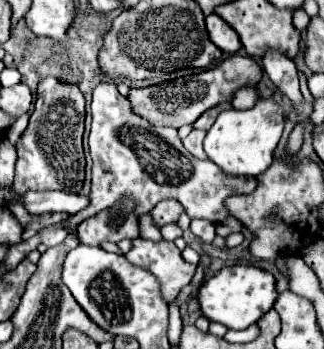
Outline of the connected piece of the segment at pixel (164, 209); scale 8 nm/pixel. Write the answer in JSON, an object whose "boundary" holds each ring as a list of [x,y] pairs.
{"boundary":[[[166,199],[166,201],[160,201],[150,213],[154,217],[154,223],[162,227],[166,223],[176,223],[178,217],[184,213],[184,207],[174,199]]]}

